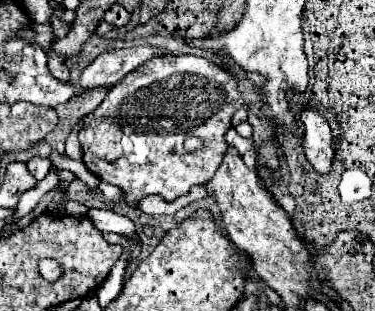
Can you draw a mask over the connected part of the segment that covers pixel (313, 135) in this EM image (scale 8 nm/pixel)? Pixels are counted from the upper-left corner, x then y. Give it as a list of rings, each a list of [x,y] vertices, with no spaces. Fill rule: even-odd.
[[[305,108],[299,120],[303,122],[301,146],[307,160],[319,174],[327,174],[335,156],[333,136],[327,120],[315,108]]]

